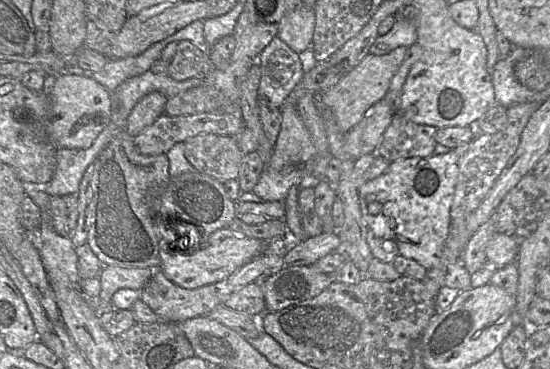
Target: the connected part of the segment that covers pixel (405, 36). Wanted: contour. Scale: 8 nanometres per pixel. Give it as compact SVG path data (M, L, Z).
M398 18L393 28L382 36L378 36L370 53L383 55L391 52L397 47L410 47L417 42L417 28L415 21L410 18Z

